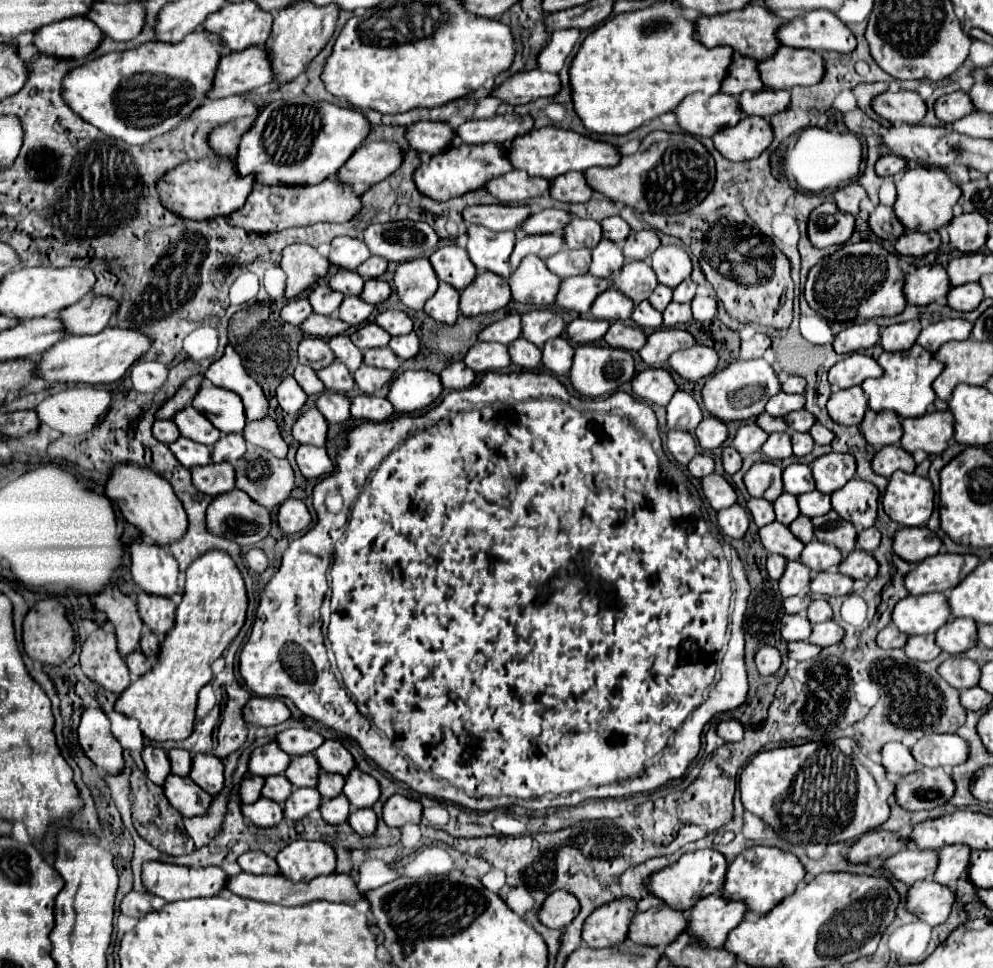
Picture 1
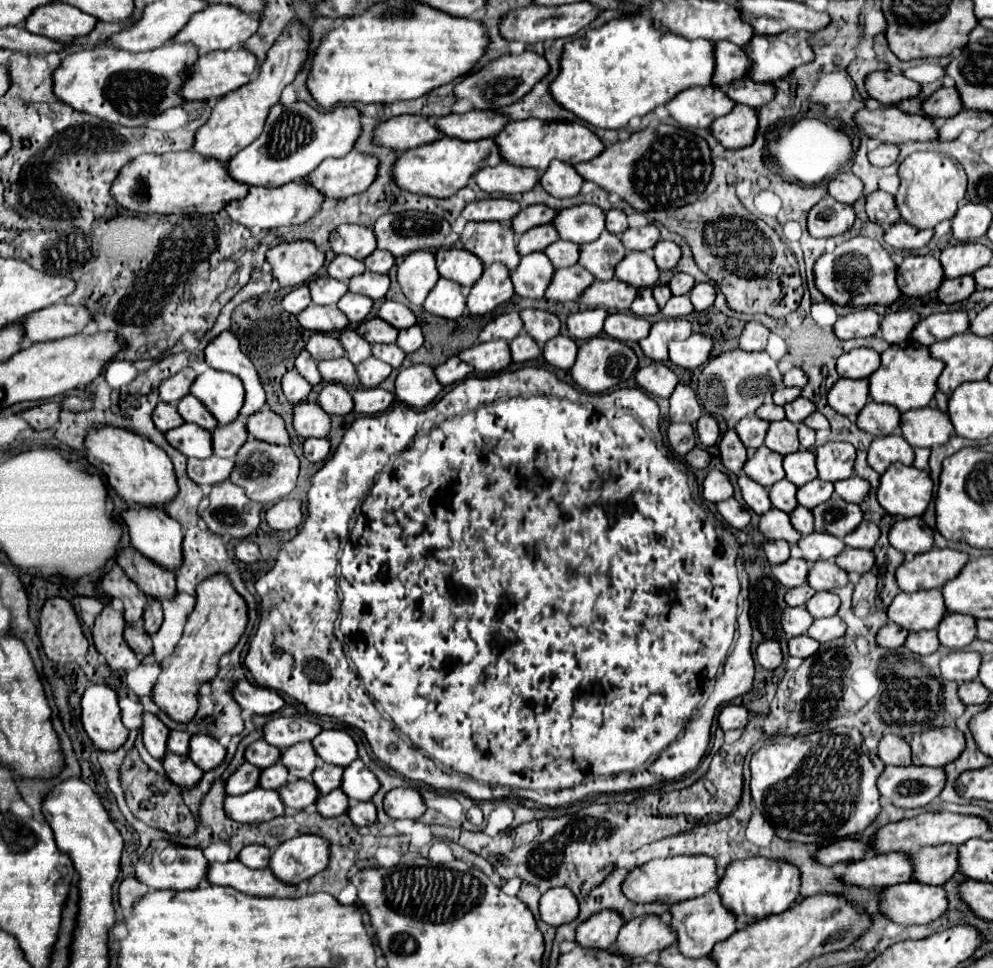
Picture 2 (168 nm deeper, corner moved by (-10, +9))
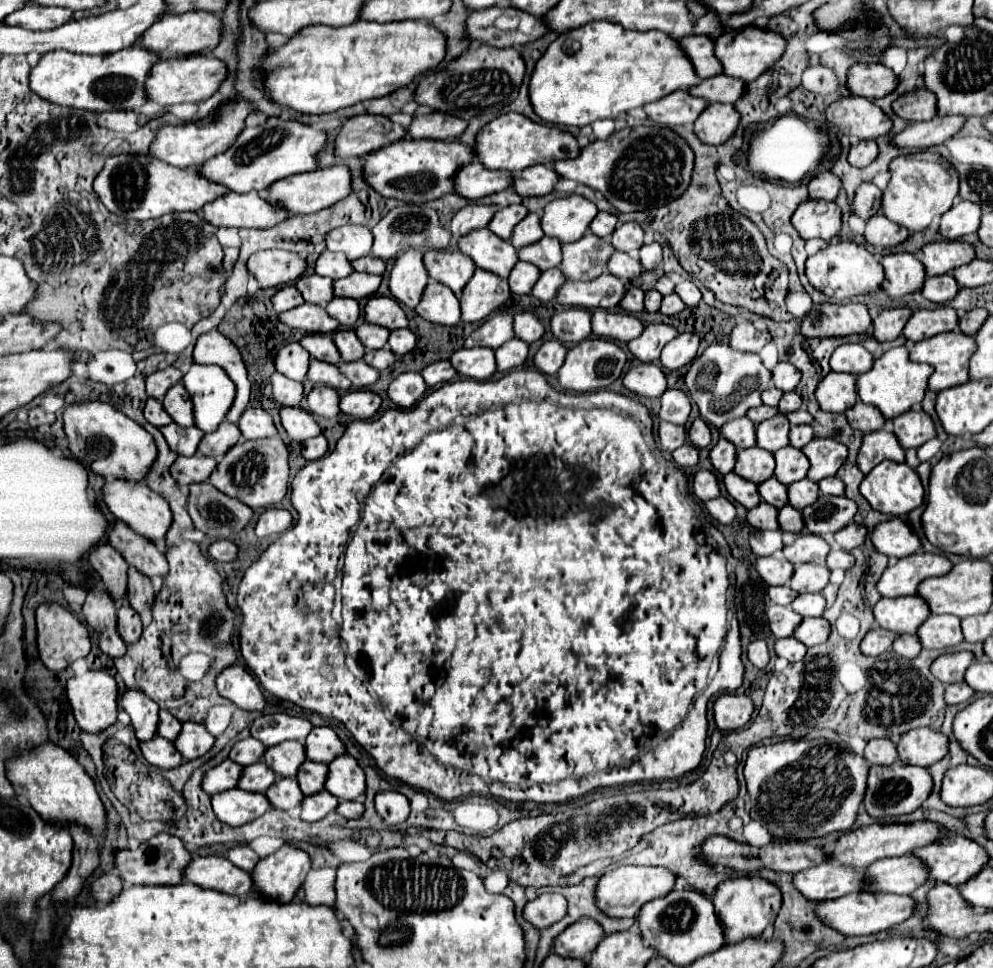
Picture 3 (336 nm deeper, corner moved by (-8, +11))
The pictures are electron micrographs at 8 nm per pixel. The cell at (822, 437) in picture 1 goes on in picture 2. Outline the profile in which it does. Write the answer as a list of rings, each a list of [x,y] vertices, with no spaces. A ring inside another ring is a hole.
[[[816,411],[816,413],[814,413],[814,415],[810,415],[808,419],[804,419],[804,425],[812,427],[812,429],[830,429],[828,419],[826,419],[820,411]]]

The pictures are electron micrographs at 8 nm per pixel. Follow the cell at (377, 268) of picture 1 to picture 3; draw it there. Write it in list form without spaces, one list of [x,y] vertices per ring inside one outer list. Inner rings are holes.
[[[364,255],[356,261],[350,263],[354,271],[364,271],[364,273],[372,273],[372,275],[382,275],[384,273],[384,261],[374,257],[374,255]]]

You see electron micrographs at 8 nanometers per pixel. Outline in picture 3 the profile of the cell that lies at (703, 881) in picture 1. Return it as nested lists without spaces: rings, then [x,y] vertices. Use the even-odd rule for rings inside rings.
[[[624,865],[612,871],[606,871],[594,889],[596,907],[608,917],[636,917],[640,907],[652,899],[664,897],[674,887],[674,875],[664,867],[640,867],[640,865]]]

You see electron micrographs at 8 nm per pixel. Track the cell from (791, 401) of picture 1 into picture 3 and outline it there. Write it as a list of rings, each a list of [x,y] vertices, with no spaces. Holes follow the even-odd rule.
[[[768,387],[764,393],[762,393],[762,403],[764,405],[770,405],[770,407],[776,407],[778,401],[782,397],[782,391],[776,389],[776,387]]]

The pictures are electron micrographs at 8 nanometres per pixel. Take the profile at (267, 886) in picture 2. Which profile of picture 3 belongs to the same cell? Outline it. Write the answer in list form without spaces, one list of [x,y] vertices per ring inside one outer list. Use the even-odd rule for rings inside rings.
[[[218,855],[194,857],[184,869],[184,881],[190,881],[202,889],[214,889],[228,895],[254,893],[250,873],[234,867],[228,859]]]

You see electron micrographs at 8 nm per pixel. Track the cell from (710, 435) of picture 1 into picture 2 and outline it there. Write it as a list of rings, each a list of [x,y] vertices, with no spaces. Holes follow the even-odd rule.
[[[704,413],[700,419],[698,419],[698,425],[696,425],[696,431],[698,431],[698,439],[700,443],[704,443],[706,447],[712,447],[718,443],[720,439],[720,425],[718,425],[718,419]]]

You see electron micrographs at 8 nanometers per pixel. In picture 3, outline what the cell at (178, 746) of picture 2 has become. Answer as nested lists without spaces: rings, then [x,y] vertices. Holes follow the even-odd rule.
[[[160,709],[160,721],[158,721],[158,735],[166,737],[168,741],[174,741],[174,737],[178,737],[180,729],[182,729],[180,721],[178,721],[178,719],[174,717],[174,715],[170,715],[170,713],[166,711],[166,709]]]

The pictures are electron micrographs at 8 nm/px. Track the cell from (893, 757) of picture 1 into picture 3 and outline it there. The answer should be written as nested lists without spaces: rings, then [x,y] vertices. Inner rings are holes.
[[[870,739],[864,749],[864,757],[872,765],[890,765],[898,759],[896,745],[890,739]]]

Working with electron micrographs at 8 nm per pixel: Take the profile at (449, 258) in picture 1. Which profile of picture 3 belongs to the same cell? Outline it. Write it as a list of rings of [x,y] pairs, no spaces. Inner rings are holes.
[[[430,249],[424,253],[424,267],[434,281],[444,283],[458,297],[464,285],[470,281],[470,277],[476,271],[474,261],[470,261],[470,257],[466,257],[464,253],[436,251],[436,249]]]

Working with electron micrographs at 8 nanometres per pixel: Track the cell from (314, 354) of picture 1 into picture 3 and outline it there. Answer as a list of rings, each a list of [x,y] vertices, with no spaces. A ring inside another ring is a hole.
[[[314,333],[314,335],[304,335],[300,339],[302,347],[318,361],[326,361],[326,363],[332,363],[332,365],[338,365],[340,363],[340,353],[332,341],[330,335],[320,335],[320,333]]]

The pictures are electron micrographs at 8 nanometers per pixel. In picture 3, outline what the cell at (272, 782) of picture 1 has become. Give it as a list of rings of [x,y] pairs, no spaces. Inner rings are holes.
[[[262,761],[254,763],[254,765],[248,765],[242,769],[242,777],[238,779],[238,789],[244,789],[244,791],[252,791],[252,793],[266,793],[266,789],[274,783],[276,775],[274,771],[270,771]]]

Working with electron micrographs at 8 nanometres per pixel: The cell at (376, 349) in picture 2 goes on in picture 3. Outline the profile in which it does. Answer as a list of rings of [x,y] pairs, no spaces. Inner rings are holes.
[[[384,347],[384,349],[376,349],[376,351],[372,351],[372,349],[370,349],[370,351],[366,351],[364,361],[366,361],[370,367],[374,367],[374,369],[382,371],[382,369],[388,369],[390,365],[394,365],[396,355],[394,355],[388,347]]]

